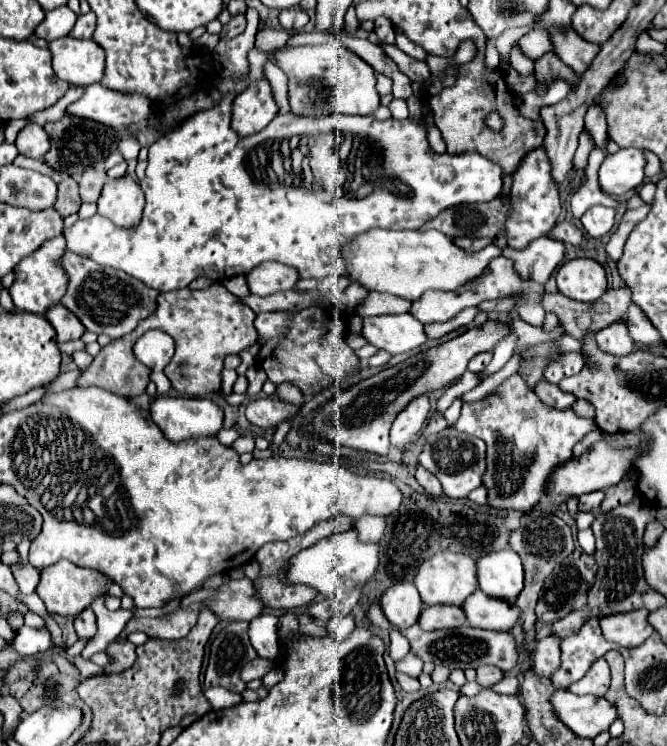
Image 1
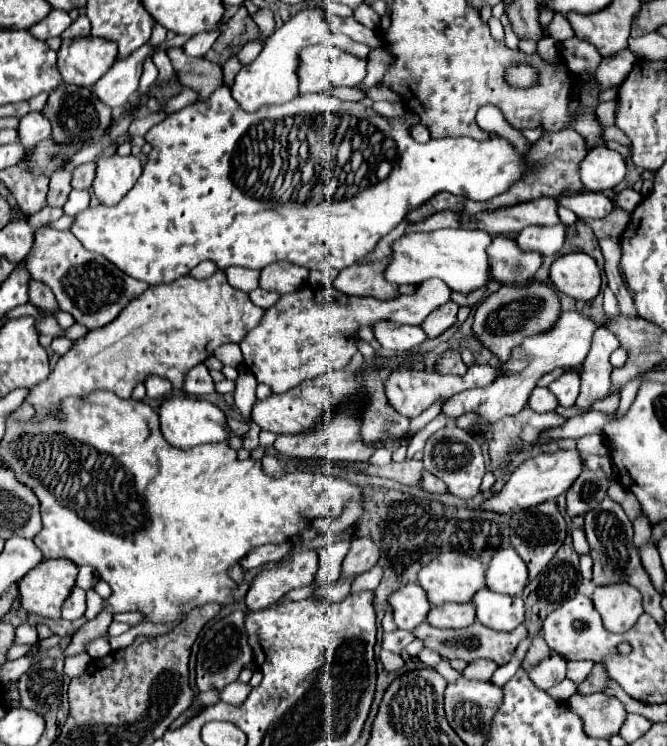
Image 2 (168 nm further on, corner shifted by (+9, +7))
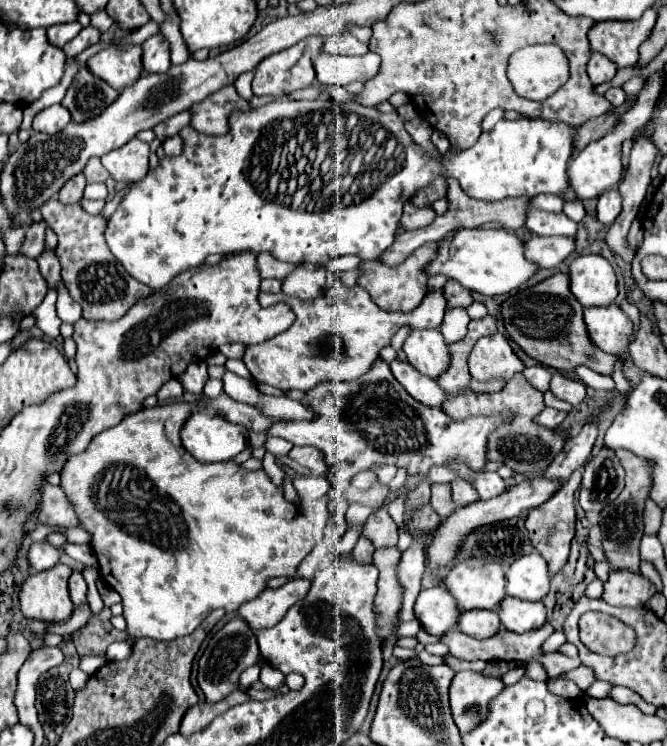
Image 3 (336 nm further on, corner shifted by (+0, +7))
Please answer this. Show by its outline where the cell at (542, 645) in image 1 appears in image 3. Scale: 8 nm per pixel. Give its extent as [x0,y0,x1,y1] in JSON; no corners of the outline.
[548,675,582,699]

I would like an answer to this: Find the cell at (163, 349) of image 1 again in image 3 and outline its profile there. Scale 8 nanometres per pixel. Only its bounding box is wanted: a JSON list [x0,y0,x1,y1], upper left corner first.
[156,379,184,403]

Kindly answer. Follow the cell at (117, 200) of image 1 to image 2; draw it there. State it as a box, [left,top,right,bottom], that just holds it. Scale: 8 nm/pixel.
[93,153,141,205]

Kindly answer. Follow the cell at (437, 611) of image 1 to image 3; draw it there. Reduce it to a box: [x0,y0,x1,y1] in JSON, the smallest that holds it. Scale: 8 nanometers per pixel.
[458,611,500,639]

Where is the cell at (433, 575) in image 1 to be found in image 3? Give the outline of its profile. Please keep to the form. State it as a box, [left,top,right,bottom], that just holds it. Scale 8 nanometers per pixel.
[444,557,506,609]

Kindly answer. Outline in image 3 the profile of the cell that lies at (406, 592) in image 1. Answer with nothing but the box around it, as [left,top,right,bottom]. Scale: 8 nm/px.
[414,585,460,637]

